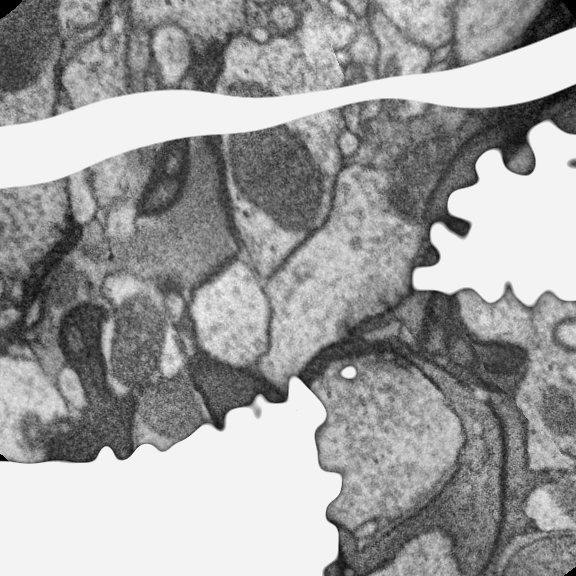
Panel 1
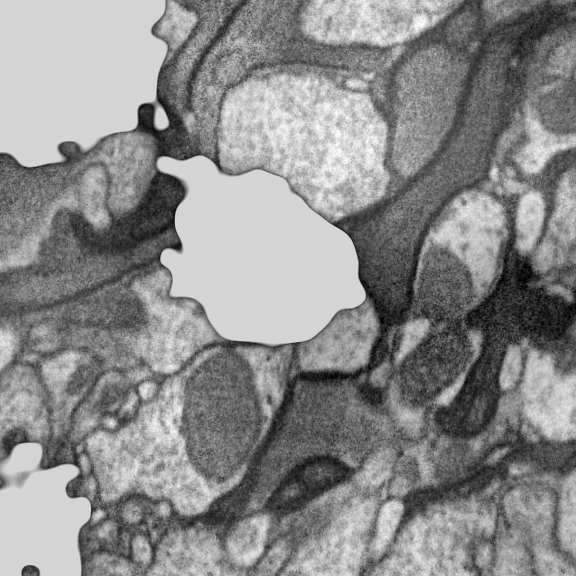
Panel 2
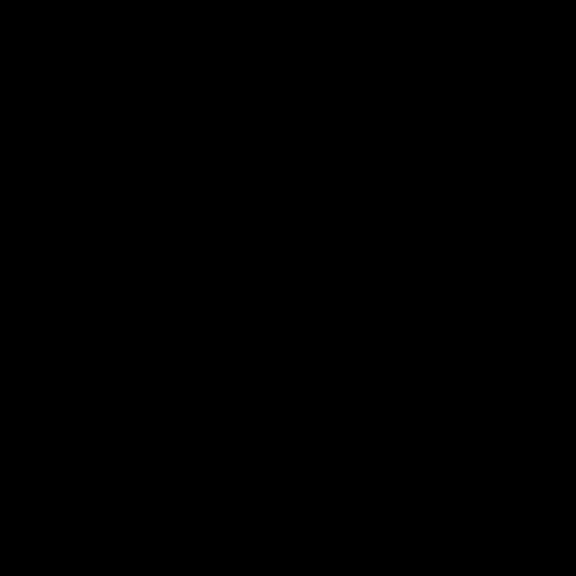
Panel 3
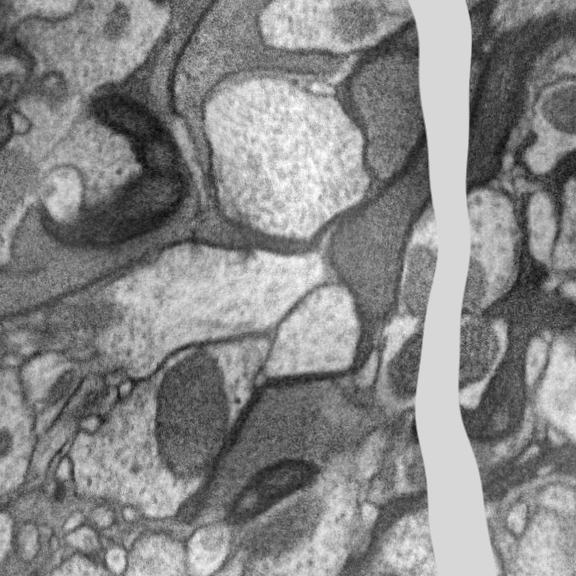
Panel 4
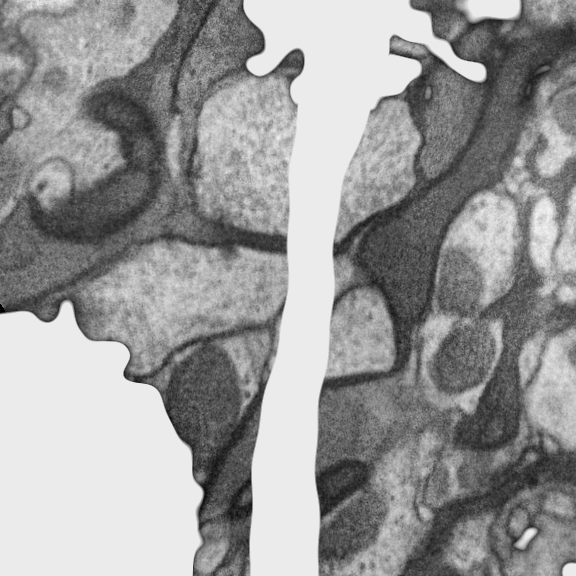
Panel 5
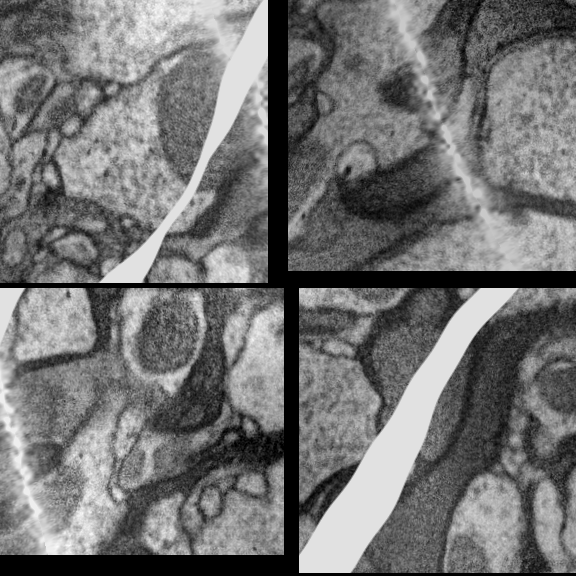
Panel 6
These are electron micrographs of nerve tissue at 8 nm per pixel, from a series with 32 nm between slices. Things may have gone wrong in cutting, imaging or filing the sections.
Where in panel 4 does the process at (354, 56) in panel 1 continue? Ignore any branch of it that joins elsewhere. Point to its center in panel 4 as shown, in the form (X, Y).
(66, 428)

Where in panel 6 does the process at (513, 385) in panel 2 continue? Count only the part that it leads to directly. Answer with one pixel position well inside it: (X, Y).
(234, 332)

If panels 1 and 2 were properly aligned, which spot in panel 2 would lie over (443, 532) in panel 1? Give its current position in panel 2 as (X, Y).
(302, 26)

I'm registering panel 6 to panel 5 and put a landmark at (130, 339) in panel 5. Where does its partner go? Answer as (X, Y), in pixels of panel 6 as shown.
(116, 45)

